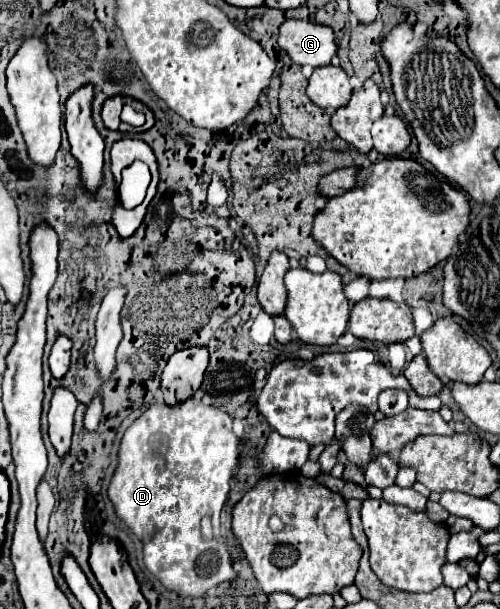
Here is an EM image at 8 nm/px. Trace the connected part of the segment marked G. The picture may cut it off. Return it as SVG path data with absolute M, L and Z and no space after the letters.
M287 20L279 30L279 46L299 66L327 66L337 54L335 34L329 26L305 20Z

